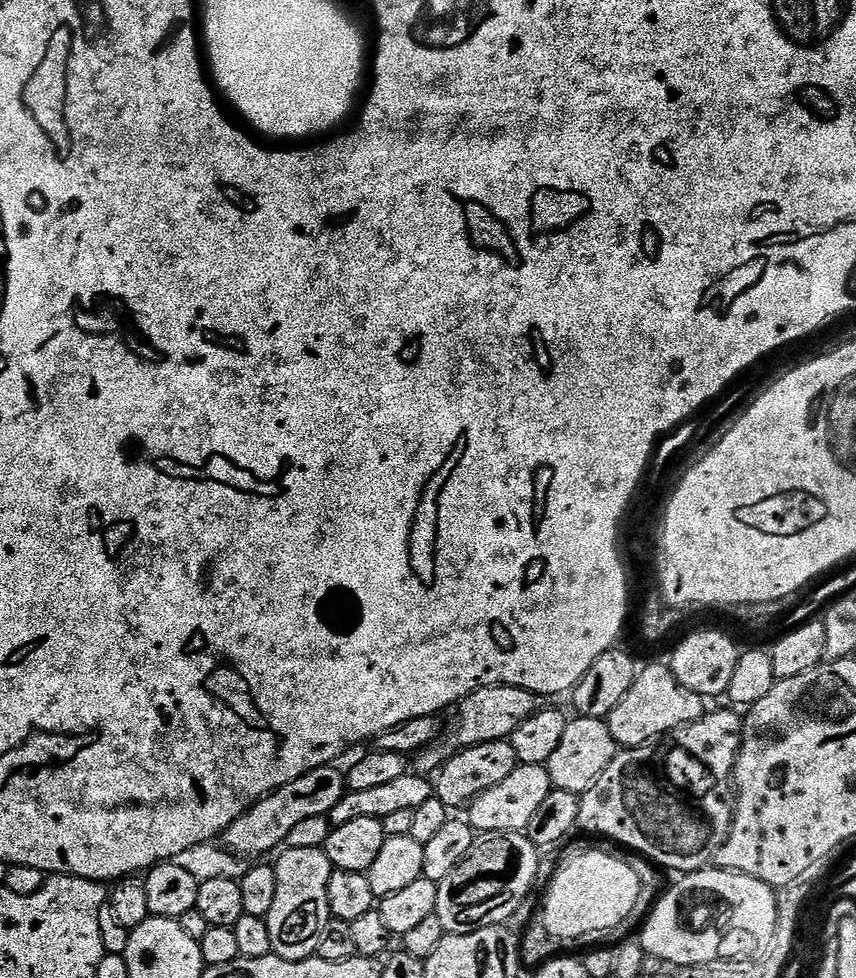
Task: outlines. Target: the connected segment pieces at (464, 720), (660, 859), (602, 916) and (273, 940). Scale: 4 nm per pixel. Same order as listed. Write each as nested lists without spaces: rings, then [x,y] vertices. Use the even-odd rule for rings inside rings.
[[[479,688],[478,691],[471,692],[455,709],[456,721],[453,722],[452,729],[449,732],[447,729],[443,738],[415,757],[415,771],[420,774],[435,773],[443,768],[449,756],[455,756],[462,748],[511,738],[514,730],[518,730],[518,726],[522,726],[522,722],[526,722],[526,718],[540,711],[541,707],[541,697],[535,692],[521,688]]]
[[[708,710],[700,720],[675,728],[667,736],[637,748],[617,751],[614,762],[602,770],[602,778],[580,796],[576,828],[592,836],[609,836],[661,869],[673,868],[676,874],[687,874],[705,867],[726,842],[732,829],[736,813],[734,773],[741,736],[741,713]]]
[[[584,852],[573,860],[568,860],[556,872],[552,885],[548,888],[548,897],[544,900],[542,923],[550,934],[566,942],[580,940],[583,936],[592,936],[595,932],[608,932],[616,928],[632,911],[638,908],[638,874],[630,870],[627,859],[619,860],[608,852]]]
[[[285,847],[276,858],[274,867],[278,874],[278,890],[274,906],[270,906],[270,914],[266,918],[270,926],[270,946],[273,953],[284,960],[313,959],[318,941],[322,939],[322,930],[326,930],[326,922],[330,918],[328,883],[334,871],[332,863],[323,848],[294,850]]]

